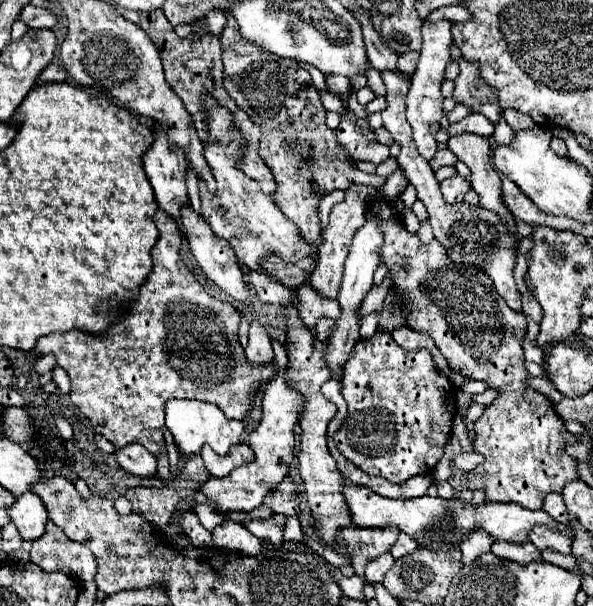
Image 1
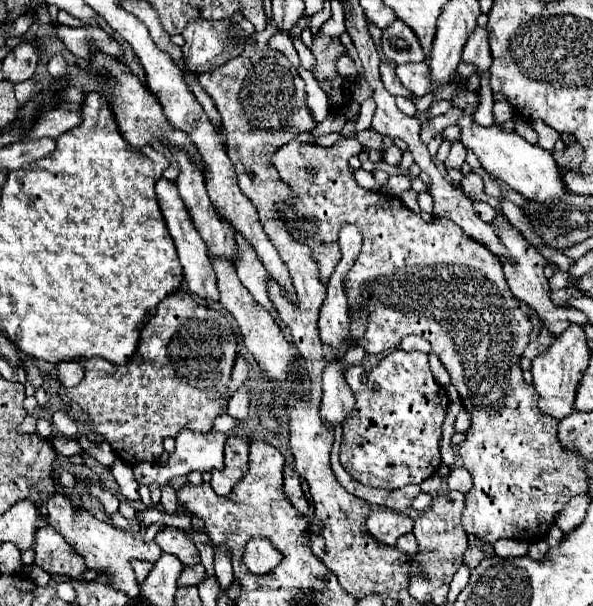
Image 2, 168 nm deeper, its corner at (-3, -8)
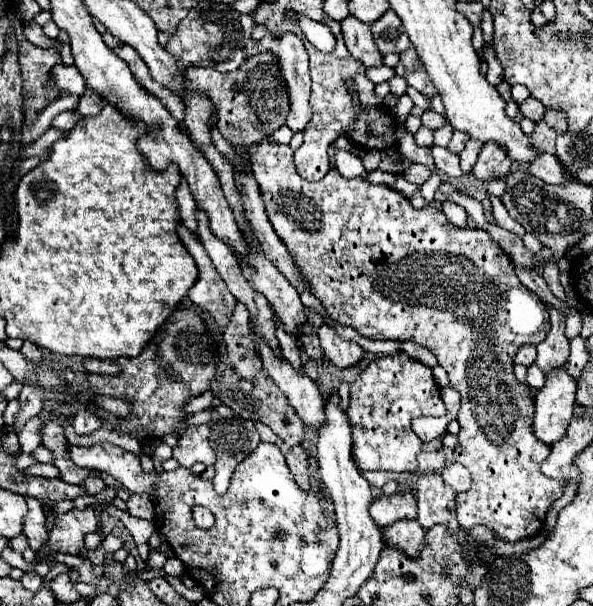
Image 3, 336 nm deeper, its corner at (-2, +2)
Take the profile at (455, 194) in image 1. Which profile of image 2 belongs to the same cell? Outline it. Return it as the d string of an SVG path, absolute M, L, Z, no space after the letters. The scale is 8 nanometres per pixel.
M468 173L460 183L464 193L482 193L484 191L484 179L478 173Z

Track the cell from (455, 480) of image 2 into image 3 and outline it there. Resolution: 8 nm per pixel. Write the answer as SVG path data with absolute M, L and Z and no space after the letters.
M451 463L441 471L441 477L447 485L451 485L455 491L467 491L471 487L471 475L463 465Z

